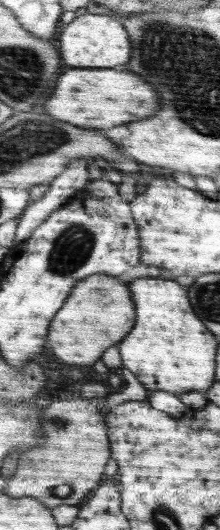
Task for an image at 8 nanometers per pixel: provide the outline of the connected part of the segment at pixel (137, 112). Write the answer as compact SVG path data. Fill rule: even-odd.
M67 67L59 76L53 96L47 100L45 110L67 124L77 128L112 128L127 122L137 122L153 116L159 110L159 98L151 84L125 68L73 68Z

